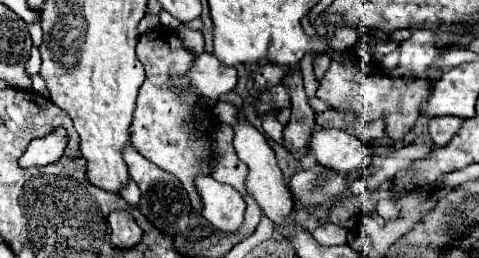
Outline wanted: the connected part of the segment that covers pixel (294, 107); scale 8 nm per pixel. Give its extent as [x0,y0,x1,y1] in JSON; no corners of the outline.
[283,72,315,154]

